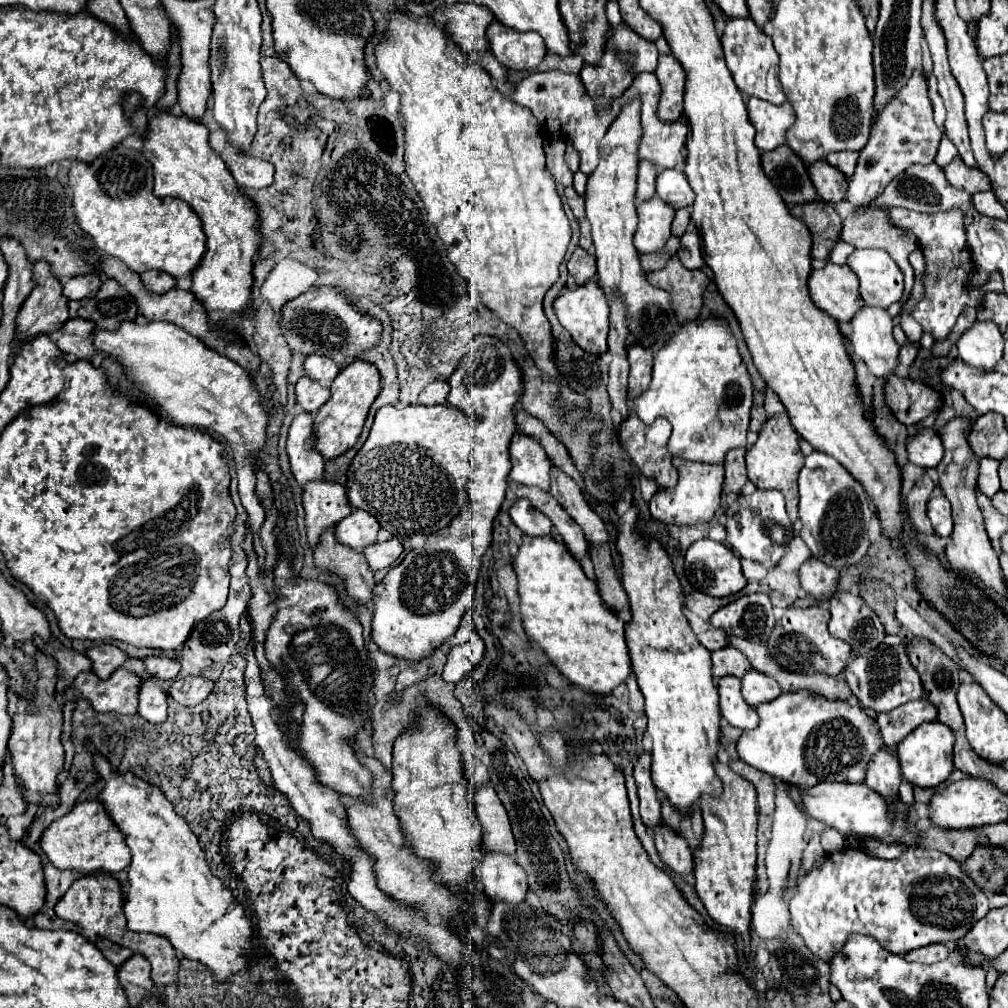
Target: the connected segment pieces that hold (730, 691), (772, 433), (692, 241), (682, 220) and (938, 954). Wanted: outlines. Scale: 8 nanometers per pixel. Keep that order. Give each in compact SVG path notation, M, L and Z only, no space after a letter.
M723 676L719 678L719 698L721 716L731 726L745 730L737 742L739 758L789 786L811 788L821 782L863 782L869 758L883 746L875 718L871 718L861 706L829 702L807 690L781 694L773 702L763 702L753 708L741 698L739 678Z
M783 412L779 416L769 418L761 428L757 442L747 448L747 472L749 472L749 480L757 488L765 488L765 490L777 488L779 492L783 492L787 514L791 520L797 518L797 502L799 502L797 476L801 466L803 466L803 454L799 448L799 434L793 430L789 416Z
M693 230L693 232L685 232L681 236L681 248L677 252L681 264L689 270L697 270L697 268L703 268L703 252L701 252L701 238L699 234Z
M681 208L681 210L675 210L675 218L673 218L673 234L675 236L681 236L687 228L691 220L691 212L687 208Z
M929 944L929 946L907 952L905 960L919 962L919 964L933 964L933 962L945 960L947 956L949 956L949 948L945 944Z

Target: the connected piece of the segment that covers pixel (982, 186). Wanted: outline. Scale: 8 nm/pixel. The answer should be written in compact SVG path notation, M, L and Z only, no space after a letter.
M953 158L953 162L943 168L945 170L945 176L947 180L957 186L959 190L965 190L969 194L975 194L975 192L985 192L985 190L991 190L991 184L989 184L989 178L979 170L979 168L969 168L965 166L965 162L961 162L961 158Z

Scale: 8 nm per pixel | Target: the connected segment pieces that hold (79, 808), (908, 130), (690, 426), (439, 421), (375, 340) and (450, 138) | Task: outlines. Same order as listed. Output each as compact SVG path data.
M95 798L77 804L69 814L51 822L45 828L39 844L41 844L43 852L47 854L49 862L55 868L75 870L75 872L81 872L81 874L89 874L89 872L95 872L95 870L99 870L99 872L119 872L131 860L131 854L129 854L129 848L125 846L123 834L111 822L111 818L107 816L101 802L95 800Z
M915 72L905 90L901 90L881 112L881 118L875 124L869 142L859 154L857 168L849 178L849 188L843 202L849 202L853 208L873 206L875 198L885 190L885 186L909 164L931 164L935 160L941 136L943 134L933 120L933 108L927 98L925 76Z
M705 318L687 322L667 346L663 346L655 354L653 364L653 380L649 390L633 400L633 412L645 424L653 424L659 416L667 418L673 426L669 438L669 452L673 458L681 458L687 462L703 462L703 464L723 464L725 454L731 448L745 448L745 434L749 428L749 410L753 402L753 386L747 374L747 368L737 350L737 342L725 320Z
M411 404L411 406L405 406L405 408L383 406L375 414L375 422L373 422L373 428L371 428L371 434L369 434L367 442L355 454L355 458L353 458L353 462L349 466L349 472L347 472L347 498L349 498L351 506L353 508L361 508L361 510L373 514L379 520L381 528L389 530L397 538L409 538L413 534L433 534L433 532L449 526L451 520L457 518L457 514L461 514L461 510L465 506L465 500L467 500L465 486L467 486L469 470L471 470L469 454L473 450L473 432L475 432L475 420L469 418L469 414L465 414L465 410L457 410L453 406L445 406L445 404L435 404L435 406L415 406L415 404Z
M337 286L309 288L307 292L289 300L279 314L289 350L301 356L325 354L327 358L333 358L333 362L343 366L347 364L347 360L357 360L361 354L381 344L381 322L367 312L361 314L357 304Z
M393 10L389 14L391 16L389 16L387 32L385 32L383 40L375 48L375 58L377 58L377 68L387 78L389 86L401 94L401 110L399 112L405 118L405 164L407 164L407 174L409 174L411 182L415 184L415 190L417 190L419 198L425 204L427 218L437 228L439 238L445 242L447 252L449 252L449 260L457 266L459 274L469 280L471 294L477 294L481 298L481 302L485 306L489 306L503 322L511 324L521 334L521 338L525 342L525 348L527 348L529 356L535 360L535 364L545 374L555 378L555 374L559 374L559 372L553 366L553 338L551 338L549 320L545 318L545 312L543 312L543 296L555 284L555 280L559 278L559 264L561 264L565 252L567 252L567 244L569 244L569 238L571 238L571 228L569 228L569 220L567 220L567 216L563 212L561 198L557 194L555 182L545 172L543 136L541 136L541 130L537 126L537 120L533 118L533 114L529 114L529 110L525 110L523 106L517 106L515 102L511 102L509 98L499 94L497 88L493 86L489 74L481 66L469 62L467 54L449 38L449 34L445 34L445 30L441 30L441 26L437 26L433 22L433 18L429 18L429 22L421 22L419 18L415 18L415 16L411 16L409 12L403 12L403 10Z

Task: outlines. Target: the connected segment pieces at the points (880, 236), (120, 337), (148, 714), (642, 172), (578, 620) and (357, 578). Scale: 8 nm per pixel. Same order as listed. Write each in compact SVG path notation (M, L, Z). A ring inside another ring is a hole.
M855 210L849 218L843 220L843 234L841 238L847 242L847 244L853 244L855 248L883 248L889 252L889 256L897 262L897 266L901 268L901 272L905 274L905 290L903 290L903 298L901 298L901 306L907 304L907 300L911 298L911 290L913 290L913 284L915 284L915 272L913 272L913 266L909 264L907 256L917 250L917 240L913 236L909 236L907 232L895 228L889 224L889 218L887 218L887 210Z
M123 320L115 330L93 332L91 342L99 352L105 352L117 360L121 368L125 368L129 382L139 392L155 400L155 404L161 406L177 424L207 430L215 424L215 434L221 436L221 440L233 450L241 504L249 514L257 554L263 558L259 528L265 520L265 510L255 498L255 474L249 456L255 456L265 442L267 414L259 406L257 388L251 382L249 372L171 322L137 324L133 320Z
M151 678L149 680L143 680L141 686L139 686L139 714L153 722L153 724L159 724L167 718L167 702L165 702L165 692L163 688L153 682Z
M643 162L639 164L639 174L637 174L637 202L645 202L655 196L655 178L657 178L657 168Z
M519 498L509 516L521 528L523 536L519 552L513 560L517 574L519 618L525 634L535 642L547 660L575 686L585 692L607 694L631 674L631 660L623 638L623 622L611 612L575 558L567 552L565 544L551 534L551 520L531 506L527 498Z
M329 528L321 536L319 546L313 550L313 558L317 568L341 578L341 582L345 584L347 596L355 604L371 606L373 588L375 588L373 572L369 570L365 556L361 552L351 550L335 540L333 528Z

